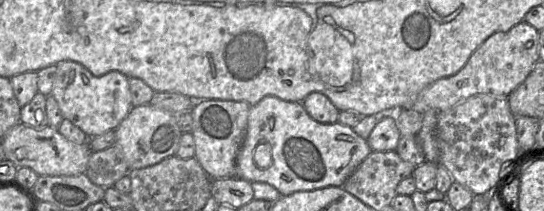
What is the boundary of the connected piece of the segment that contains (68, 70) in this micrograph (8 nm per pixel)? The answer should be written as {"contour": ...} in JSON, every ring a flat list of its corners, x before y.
{"contour":[[60,61,51,95,58,103,63,117,80,128,89,138,115,130,132,108,129,78,119,71,96,77,75,61]]}

